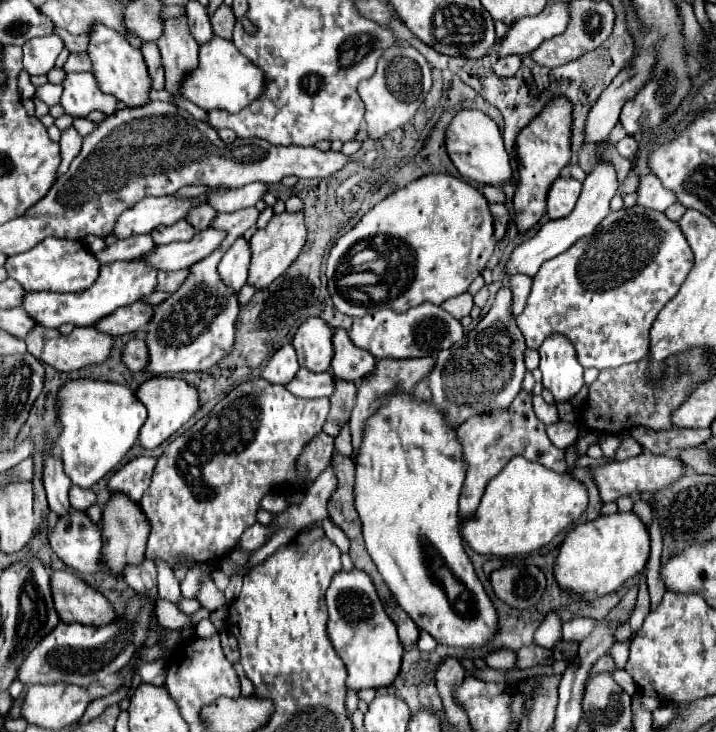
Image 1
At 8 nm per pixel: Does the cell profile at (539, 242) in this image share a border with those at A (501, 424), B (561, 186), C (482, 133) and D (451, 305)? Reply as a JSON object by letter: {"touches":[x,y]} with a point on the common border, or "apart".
{"A":"apart","B":{"touches":[572,208]},"C":"apart","D":"apart"}

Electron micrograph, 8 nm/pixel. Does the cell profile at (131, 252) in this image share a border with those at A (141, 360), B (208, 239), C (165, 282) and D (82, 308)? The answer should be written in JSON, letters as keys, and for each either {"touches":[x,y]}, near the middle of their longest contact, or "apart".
{"A":"apart","B":{"touches":[148,252]},"C":"apart","D":{"touches":[120,260]}}

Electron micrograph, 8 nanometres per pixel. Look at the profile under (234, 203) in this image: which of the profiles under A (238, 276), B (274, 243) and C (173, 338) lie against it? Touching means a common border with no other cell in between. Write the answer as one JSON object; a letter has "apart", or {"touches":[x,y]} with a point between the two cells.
{"A":"apart","B":"apart","C":{"touches":[236,210]}}

